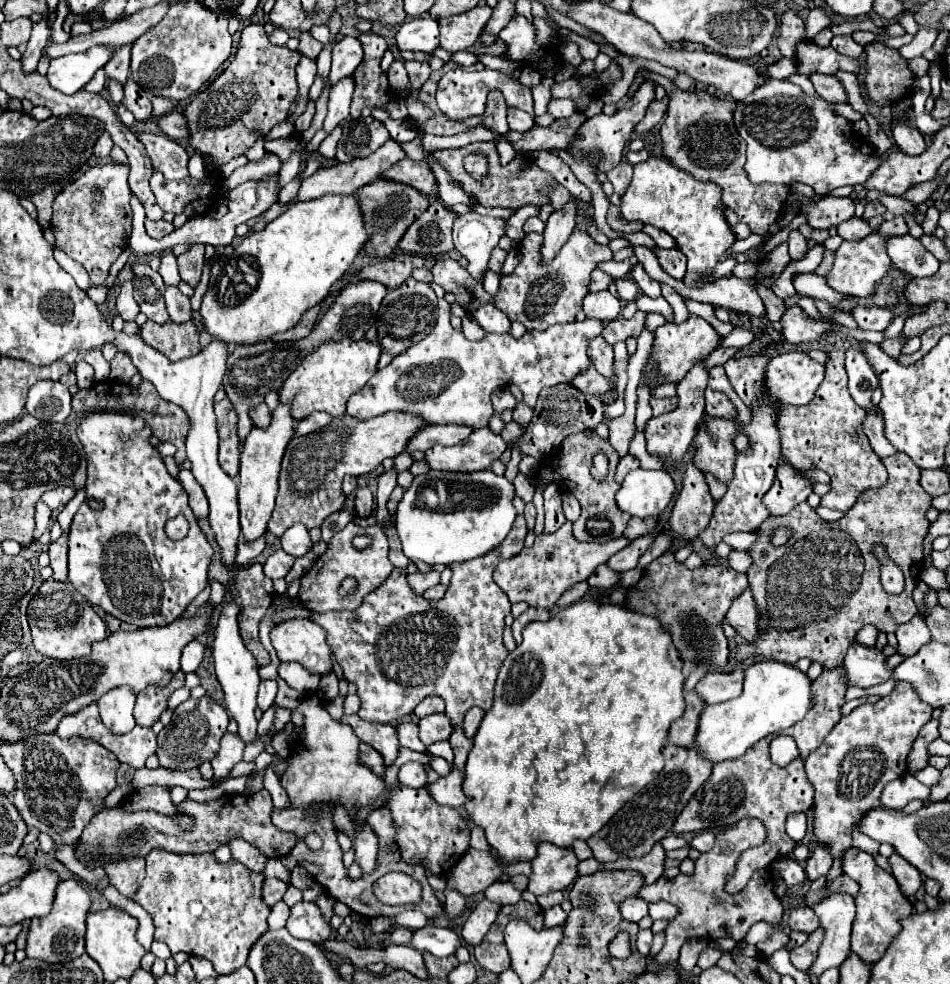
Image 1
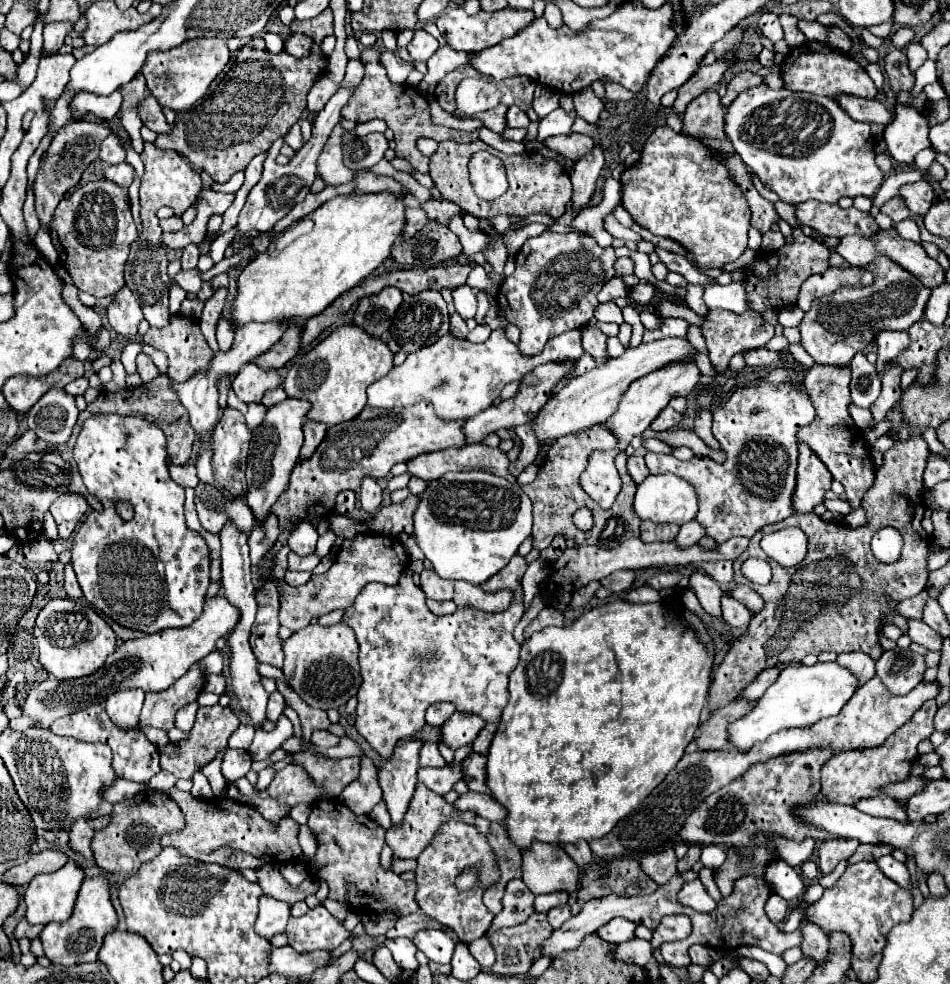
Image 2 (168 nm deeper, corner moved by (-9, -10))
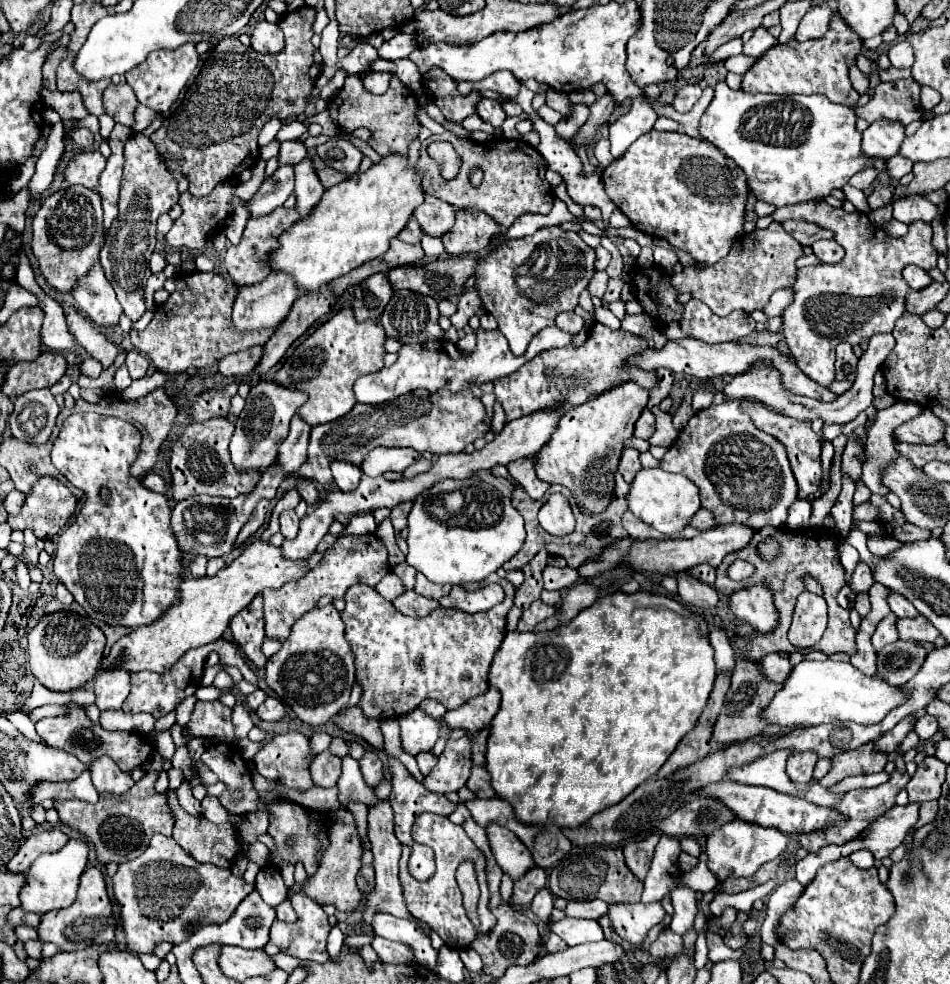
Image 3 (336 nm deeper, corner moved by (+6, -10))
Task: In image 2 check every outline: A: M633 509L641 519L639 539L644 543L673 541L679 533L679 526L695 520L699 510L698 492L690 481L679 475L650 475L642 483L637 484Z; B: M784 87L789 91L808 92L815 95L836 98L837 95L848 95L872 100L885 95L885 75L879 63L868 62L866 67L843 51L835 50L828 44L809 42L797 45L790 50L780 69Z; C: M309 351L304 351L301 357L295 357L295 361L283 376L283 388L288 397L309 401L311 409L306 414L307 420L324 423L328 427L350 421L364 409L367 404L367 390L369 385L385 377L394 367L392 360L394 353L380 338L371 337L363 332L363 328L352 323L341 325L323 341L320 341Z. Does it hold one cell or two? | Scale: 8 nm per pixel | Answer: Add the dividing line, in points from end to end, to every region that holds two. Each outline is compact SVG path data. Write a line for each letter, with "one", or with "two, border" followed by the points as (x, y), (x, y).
A: two, border (641, 520), (649, 519), (662, 523), (674, 523), (678, 526)
B: two, border (865, 67), (872, 82), (878, 97)
C: one

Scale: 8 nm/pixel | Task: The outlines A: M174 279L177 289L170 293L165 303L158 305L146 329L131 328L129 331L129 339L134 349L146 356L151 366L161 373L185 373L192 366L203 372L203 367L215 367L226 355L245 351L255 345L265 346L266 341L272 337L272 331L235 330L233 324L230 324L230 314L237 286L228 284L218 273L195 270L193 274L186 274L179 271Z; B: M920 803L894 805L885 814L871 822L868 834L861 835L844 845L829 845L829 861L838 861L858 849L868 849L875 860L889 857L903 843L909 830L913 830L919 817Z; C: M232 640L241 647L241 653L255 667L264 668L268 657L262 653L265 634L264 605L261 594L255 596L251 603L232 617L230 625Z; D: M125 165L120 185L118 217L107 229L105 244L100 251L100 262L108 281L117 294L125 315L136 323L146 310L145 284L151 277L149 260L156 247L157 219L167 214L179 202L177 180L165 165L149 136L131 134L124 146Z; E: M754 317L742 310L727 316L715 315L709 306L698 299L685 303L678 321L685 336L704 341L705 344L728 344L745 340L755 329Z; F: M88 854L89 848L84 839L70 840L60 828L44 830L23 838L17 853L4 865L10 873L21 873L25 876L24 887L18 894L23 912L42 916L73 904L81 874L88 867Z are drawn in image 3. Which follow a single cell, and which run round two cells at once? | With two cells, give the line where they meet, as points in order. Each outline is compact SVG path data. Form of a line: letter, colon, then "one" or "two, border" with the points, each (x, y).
A: one
B: one
C: one
D: one
E: one
F: two, border (69, 839), (58, 850), (41, 854), (29, 866), (26, 874)

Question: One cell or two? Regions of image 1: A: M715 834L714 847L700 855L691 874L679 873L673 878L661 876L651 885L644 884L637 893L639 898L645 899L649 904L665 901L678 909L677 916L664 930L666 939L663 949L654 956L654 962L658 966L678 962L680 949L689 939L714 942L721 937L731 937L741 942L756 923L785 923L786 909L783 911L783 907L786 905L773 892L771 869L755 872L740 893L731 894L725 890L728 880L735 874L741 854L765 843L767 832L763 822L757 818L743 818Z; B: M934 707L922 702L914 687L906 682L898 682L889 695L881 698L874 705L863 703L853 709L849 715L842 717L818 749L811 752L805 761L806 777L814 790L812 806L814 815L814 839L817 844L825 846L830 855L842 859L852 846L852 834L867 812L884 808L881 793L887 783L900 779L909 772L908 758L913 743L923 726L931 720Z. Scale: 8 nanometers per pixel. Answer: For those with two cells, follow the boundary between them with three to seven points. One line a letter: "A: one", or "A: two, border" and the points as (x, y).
A: one
B: one

